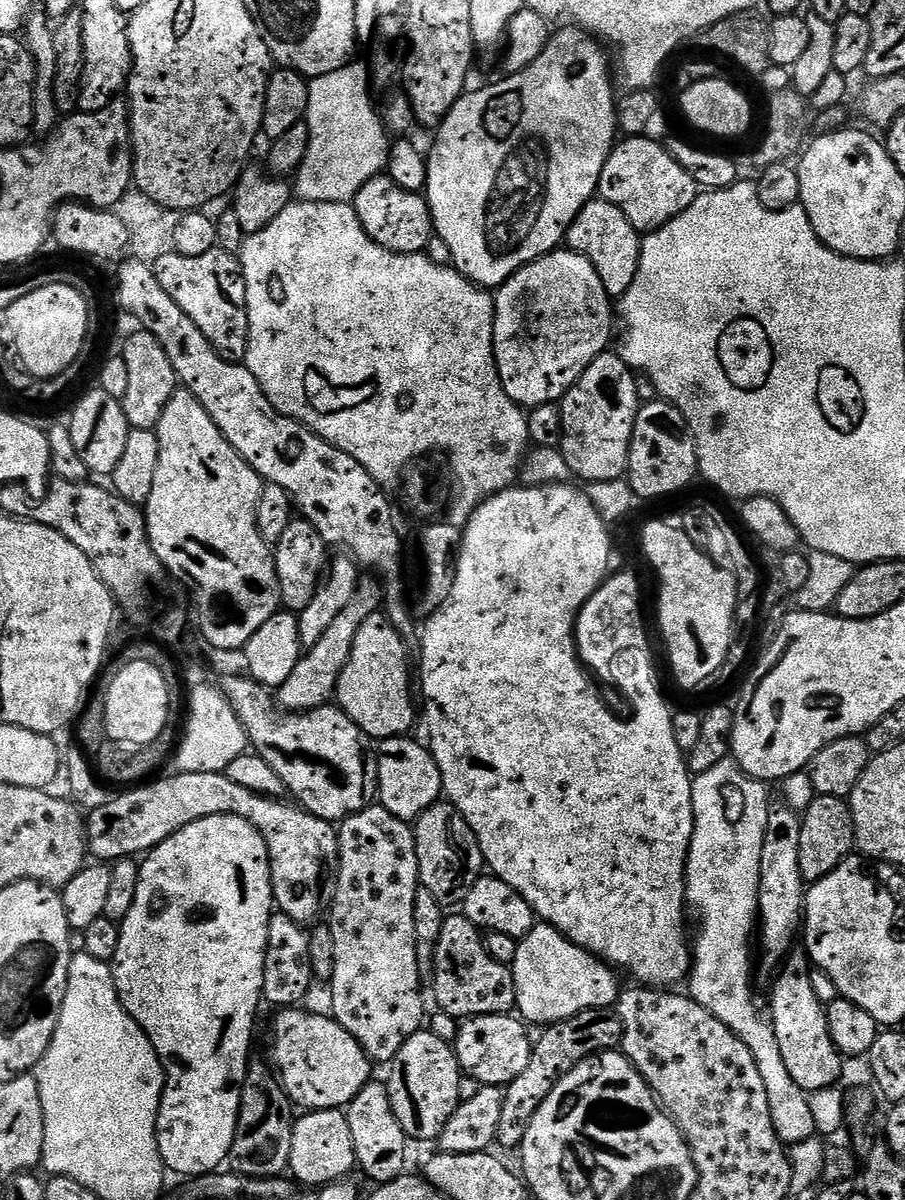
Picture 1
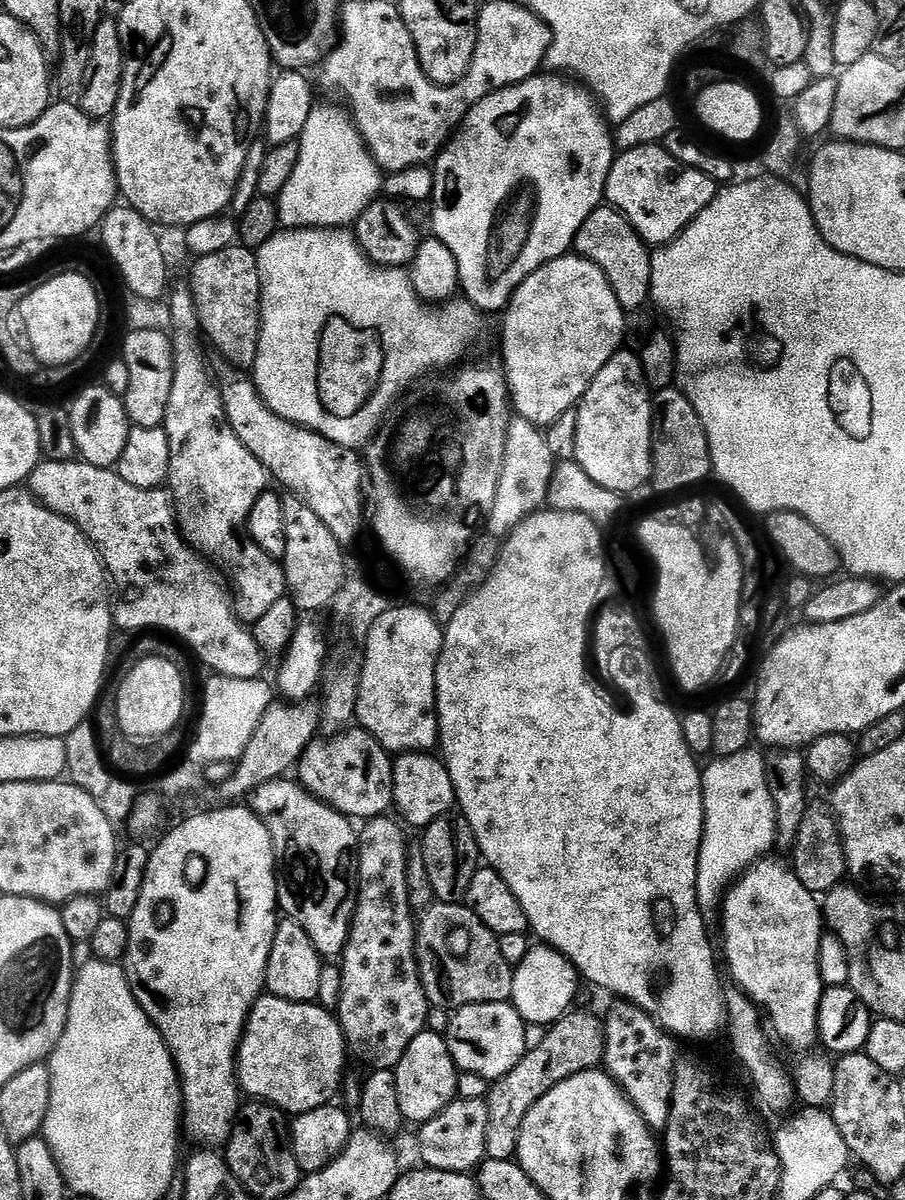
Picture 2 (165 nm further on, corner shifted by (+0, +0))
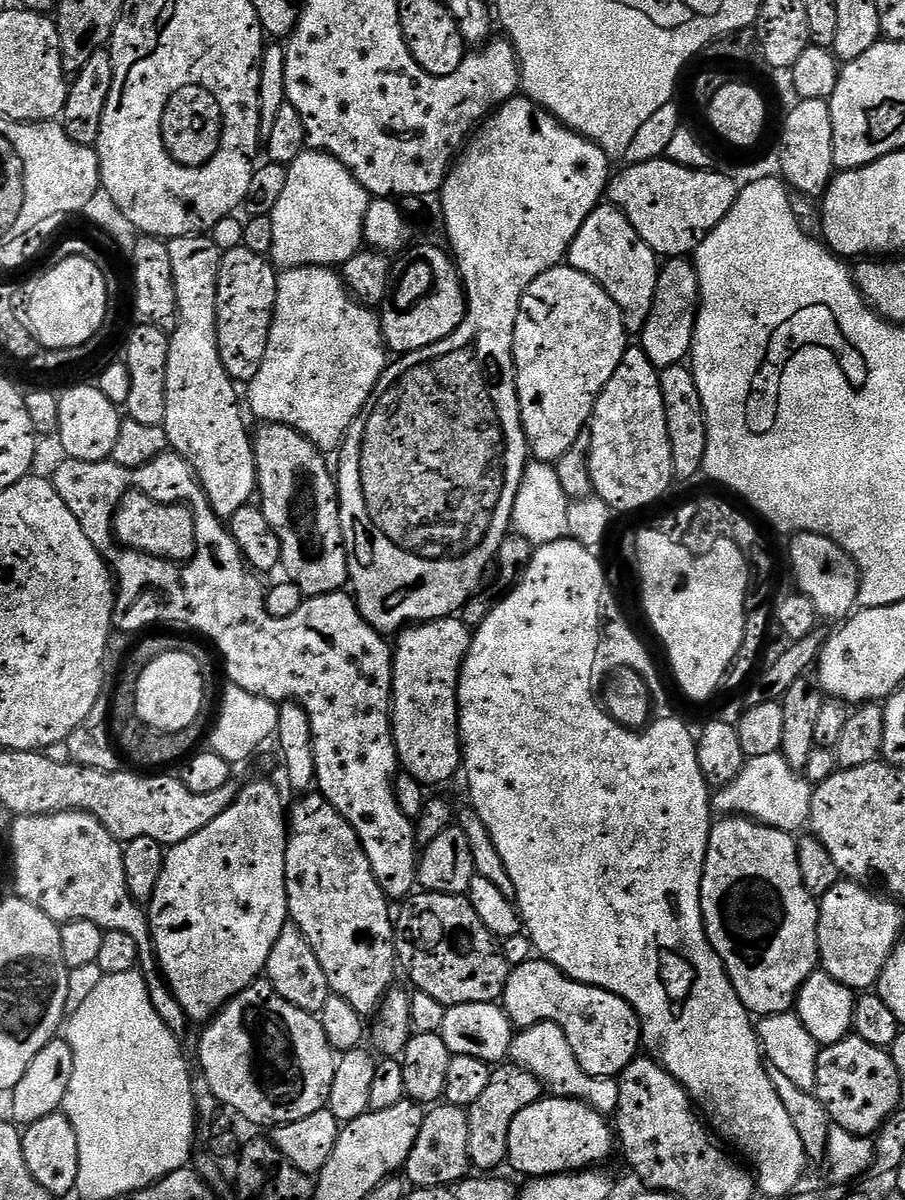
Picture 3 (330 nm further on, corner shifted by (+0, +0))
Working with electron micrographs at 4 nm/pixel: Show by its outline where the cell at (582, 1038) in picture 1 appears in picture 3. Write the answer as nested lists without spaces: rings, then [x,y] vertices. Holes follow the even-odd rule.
[[[504,1062],[493,1067],[492,1077],[486,1091],[466,1110],[470,1122],[470,1162],[472,1168],[480,1174],[492,1174],[500,1167],[505,1167],[508,1159],[508,1139],[510,1138],[510,1122],[526,1106],[538,1102],[546,1092],[536,1073],[530,1072],[513,1062]]]

